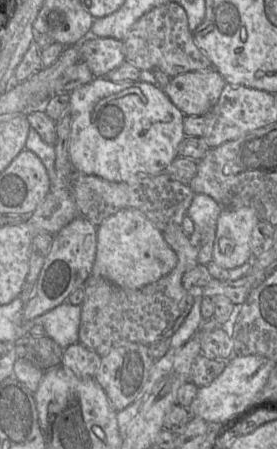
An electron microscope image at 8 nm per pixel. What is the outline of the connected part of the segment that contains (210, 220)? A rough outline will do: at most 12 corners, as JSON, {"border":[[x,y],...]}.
{"border":[[195,194],[187,216],[195,224],[191,244],[198,263],[213,260],[218,218],[223,207]]}

